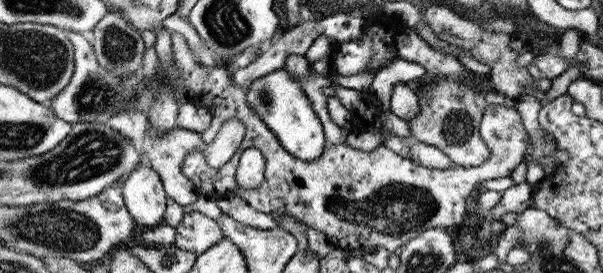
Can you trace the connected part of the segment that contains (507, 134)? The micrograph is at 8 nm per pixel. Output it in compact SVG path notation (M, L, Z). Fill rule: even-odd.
M172 32L170 35L170 44L171 44L171 57L176 64L176 76L180 78L179 84L185 88L185 94L187 95L187 100L191 101L192 104L199 104L204 109L212 114L212 120L210 120L210 124L208 124L208 128L203 132L200 132L202 142L208 144L212 141L212 138L215 136L215 133L218 131L220 124L227 120L228 118L236 118L242 122L242 125L245 129L244 139L241 140L241 144L239 148L236 150L236 153L229 159L229 162L226 162L220 169L212 169L206 165L206 161L203 160L203 156L201 154L201 150L192 150L186 154L186 157L182 160L180 164L180 171L182 175L186 177L191 183L192 186L196 189L196 192L201 196L202 194L208 194L210 196L214 196L217 200L219 199L229 199L229 198L241 198L242 202L246 202L246 206L253 207L254 210L262 211L262 214L269 214L272 215L274 219L282 219L283 215L286 214L285 218L292 218L296 220L296 222L304 223L306 227L312 228L317 232L322 232L324 236L326 236L332 243L333 247L339 247L342 250L346 250L349 252L352 251L366 251L368 249L376 248L376 246L382 246L388 250L388 252L393 252L396 250L398 246L402 246L406 244L409 240L414 239L419 233L422 233L424 230L431 230L432 228L444 228L445 230L454 230L455 226L458 226L460 221L462 221L462 216L464 216L466 210L466 197L473 194L476 190L479 190L479 183L482 180L490 180L491 178L506 178L506 176L510 176L510 172L516 167L516 165L520 164L523 160L524 151L526 149L526 143L531 138L527 135L527 133L523 130L521 126L521 121L517 116L517 113L513 110L513 108L506 109L505 106L502 105L488 105L487 108L484 110L480 125L479 125L479 135L482 138L482 142L485 142L485 146L491 151L490 157L478 167L473 168L461 168L452 166L448 171L440 171L440 170L431 170L426 169L422 166L417 166L412 163L407 158L402 158L398 154L395 154L392 150L382 146L372 150L371 152L361 152L358 150L354 150L354 148L349 148L346 144L338 144L338 145L330 145L326 142L324 153L312 163L304 163L298 161L294 156L286 153L286 150L281 148L281 145L278 142L278 139L274 137L274 134L262 123L262 120L250 109L250 105L246 103L245 95L247 92L247 87L240 87L237 86L231 79L231 75L227 72L227 70L221 66L212 66L212 68L208 66L204 66L199 62L195 62L192 59L192 52L188 49L188 45L186 45L186 41L184 37L179 33ZM248 148L254 148L261 153L261 156L264 158L265 161L265 168L264 173L262 173L262 181L258 182L258 185L254 186L254 189L240 189L238 185L234 182L235 170L234 167L238 163L240 154L247 150Z

